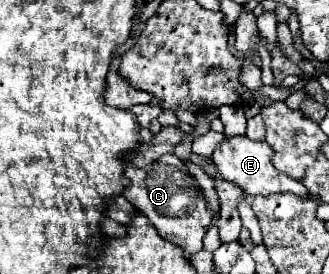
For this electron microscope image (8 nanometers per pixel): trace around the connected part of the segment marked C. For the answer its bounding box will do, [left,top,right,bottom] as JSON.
[124,156,212,256]

